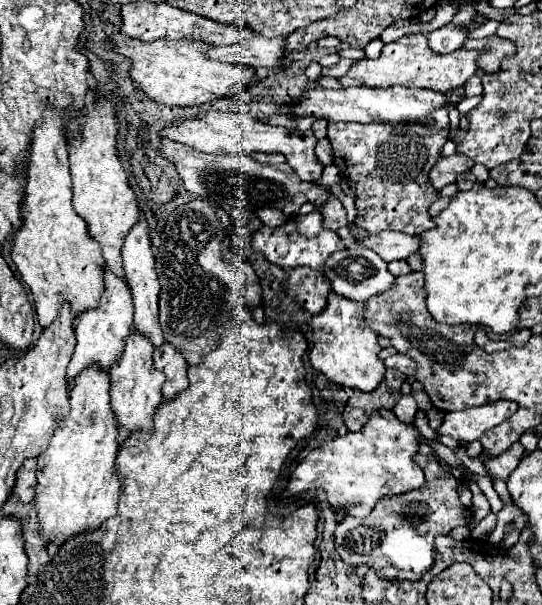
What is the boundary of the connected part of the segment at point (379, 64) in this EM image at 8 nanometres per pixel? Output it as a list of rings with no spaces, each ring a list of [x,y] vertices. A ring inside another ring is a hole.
[[[404,35],[398,41],[392,41],[382,47],[378,59],[360,59],[354,61],[352,67],[344,77],[340,77],[342,87],[360,85],[360,87],[388,87],[388,85],[402,85],[402,87],[416,87],[416,89],[436,89],[438,93],[454,91],[462,87],[474,73],[476,73],[476,57],[478,51],[458,49],[448,55],[434,53],[428,47],[426,35]]]

